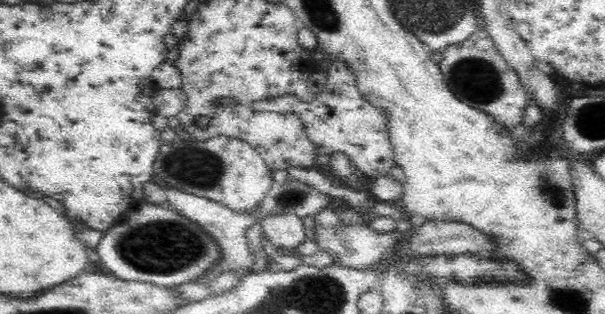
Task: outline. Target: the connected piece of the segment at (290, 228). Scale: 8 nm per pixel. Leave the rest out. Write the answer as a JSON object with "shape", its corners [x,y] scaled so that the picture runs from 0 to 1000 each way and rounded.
{"shape":[[[460,675],[446,682],[431,707],[435,742],[443,764],[458,790],[458,796],[488,796],[488,815],[493,812],[489,790],[507,764],[502,745],[502,710],[499,694],[493,694],[484,675]]]}

